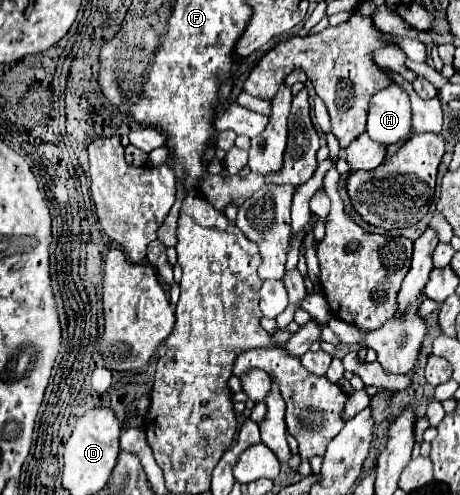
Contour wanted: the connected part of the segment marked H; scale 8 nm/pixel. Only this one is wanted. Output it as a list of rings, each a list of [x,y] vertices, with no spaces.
[[[390,84],[372,96],[366,132],[374,142],[384,146],[412,136],[410,100],[398,84]]]

